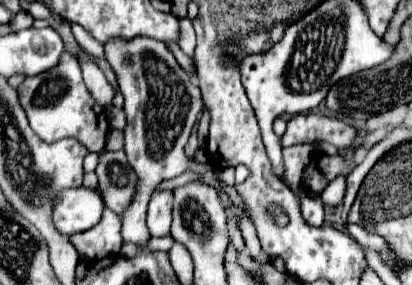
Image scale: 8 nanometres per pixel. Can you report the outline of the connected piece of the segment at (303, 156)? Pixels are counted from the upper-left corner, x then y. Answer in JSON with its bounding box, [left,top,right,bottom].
[283,144,313,190]

